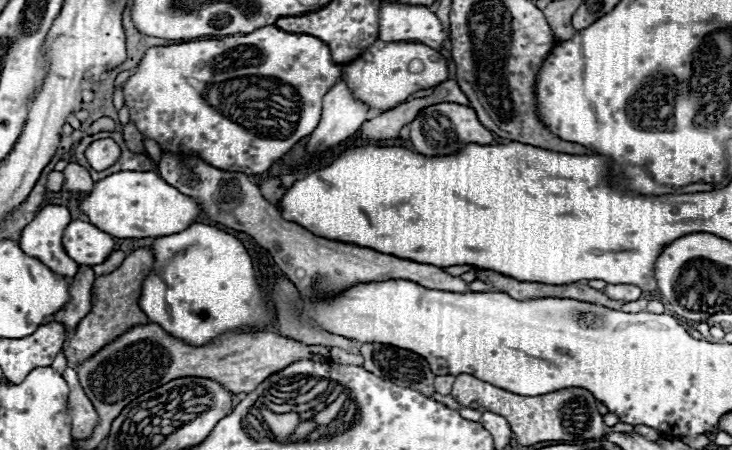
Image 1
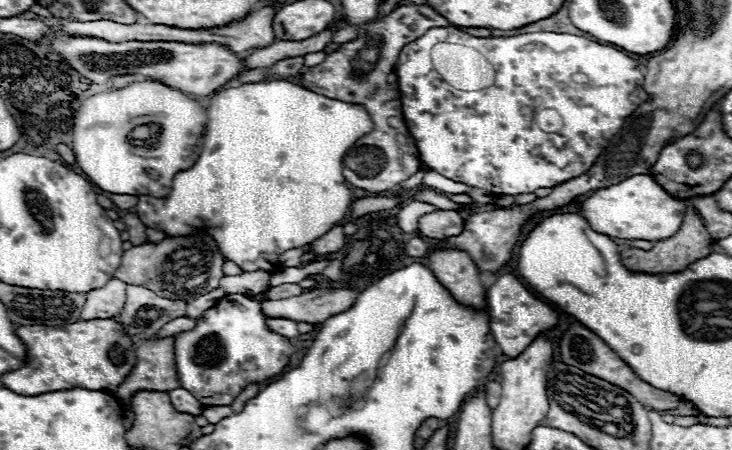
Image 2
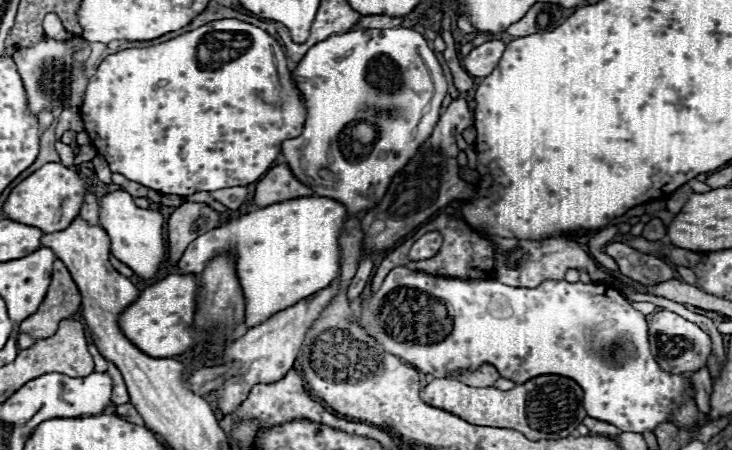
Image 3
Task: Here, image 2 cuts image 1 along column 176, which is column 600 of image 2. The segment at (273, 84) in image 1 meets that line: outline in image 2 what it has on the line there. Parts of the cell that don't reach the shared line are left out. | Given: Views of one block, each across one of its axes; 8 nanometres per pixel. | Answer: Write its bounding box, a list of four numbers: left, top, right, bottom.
[394,28,648,196]

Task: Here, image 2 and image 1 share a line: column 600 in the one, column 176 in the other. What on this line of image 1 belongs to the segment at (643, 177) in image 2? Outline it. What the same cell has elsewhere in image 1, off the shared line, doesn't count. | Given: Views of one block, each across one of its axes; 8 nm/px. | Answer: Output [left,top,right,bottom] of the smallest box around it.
[80,172,202,238]

